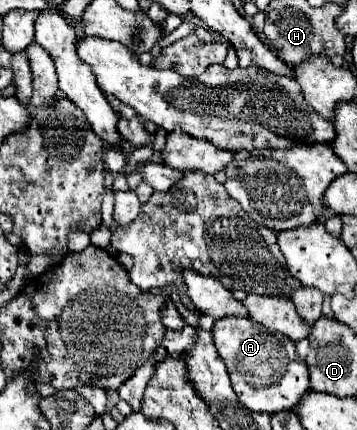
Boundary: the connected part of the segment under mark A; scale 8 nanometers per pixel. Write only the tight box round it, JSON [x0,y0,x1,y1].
[212,316,312,414]

